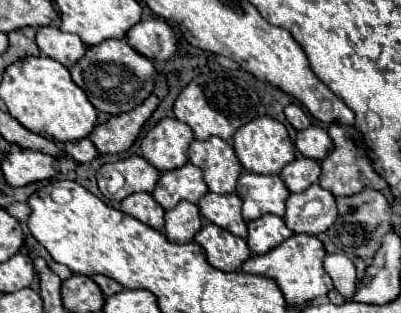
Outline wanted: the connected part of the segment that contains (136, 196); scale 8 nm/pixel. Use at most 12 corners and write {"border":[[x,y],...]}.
{"border":[[150,193],[128,195],[120,211],[162,231],[164,209]]}

